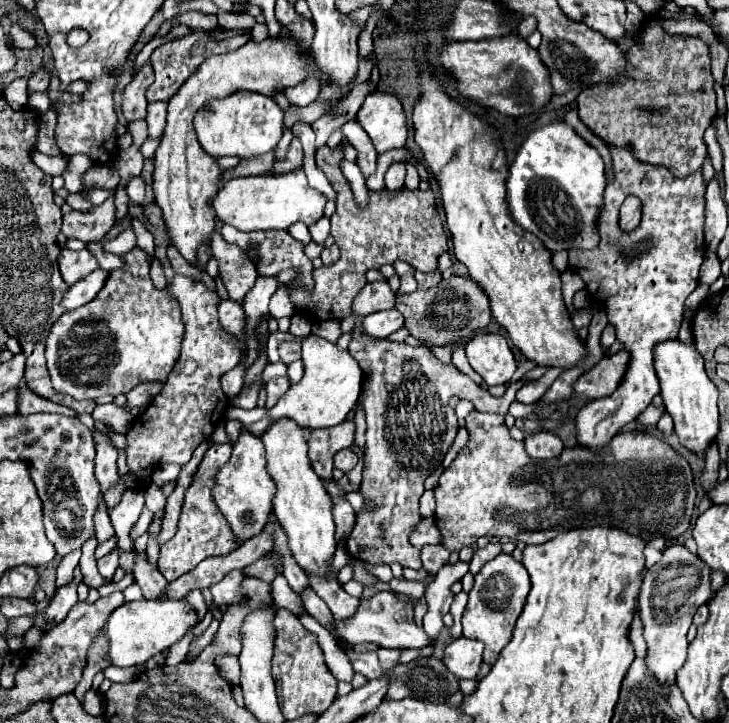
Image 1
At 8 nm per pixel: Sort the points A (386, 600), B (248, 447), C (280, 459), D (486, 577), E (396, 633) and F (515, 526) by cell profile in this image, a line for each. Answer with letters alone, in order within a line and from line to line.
A E
B
C
D
F

